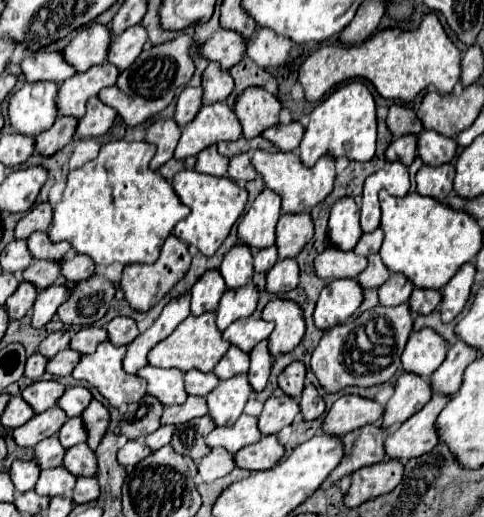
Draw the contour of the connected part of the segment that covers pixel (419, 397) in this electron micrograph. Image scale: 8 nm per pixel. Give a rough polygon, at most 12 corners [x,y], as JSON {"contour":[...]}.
{"contour":[[402,373],[382,427],[406,421],[432,399],[430,379]]}

